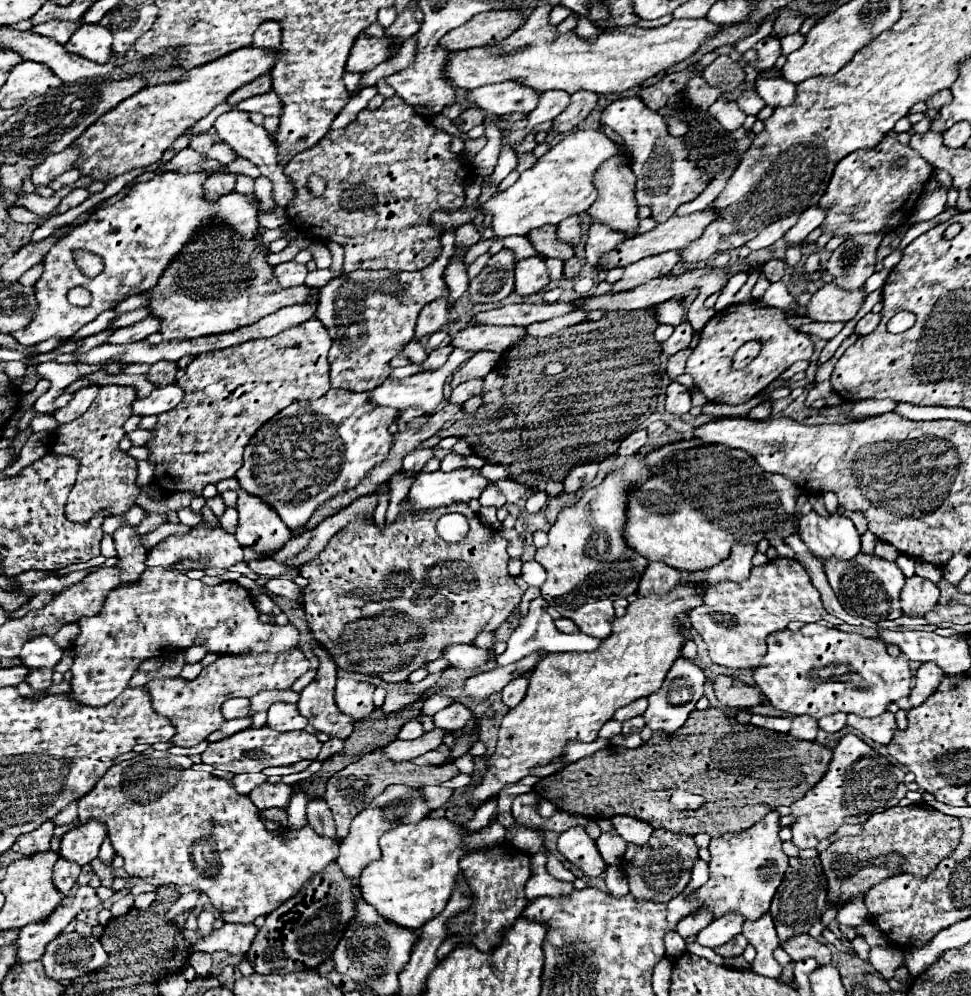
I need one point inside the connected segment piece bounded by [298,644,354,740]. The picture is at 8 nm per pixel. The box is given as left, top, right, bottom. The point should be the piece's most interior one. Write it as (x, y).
(316, 704)

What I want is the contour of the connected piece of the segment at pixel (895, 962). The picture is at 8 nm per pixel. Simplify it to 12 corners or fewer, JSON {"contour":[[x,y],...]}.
{"contour":[[888,946],[870,950],[870,964],[890,980],[904,964],[904,954]]}

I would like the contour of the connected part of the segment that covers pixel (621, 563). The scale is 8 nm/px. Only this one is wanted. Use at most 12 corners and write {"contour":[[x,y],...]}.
{"contour":[[634,454],[564,508],[536,562],[540,592],[588,636],[648,560],[624,540]]}

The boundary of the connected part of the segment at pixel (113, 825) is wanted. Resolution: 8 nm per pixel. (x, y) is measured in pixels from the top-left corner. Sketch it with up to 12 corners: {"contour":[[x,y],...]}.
{"contour":[[138,754],[78,800],[130,878],[250,924],[336,860],[268,832],[188,756]]}

